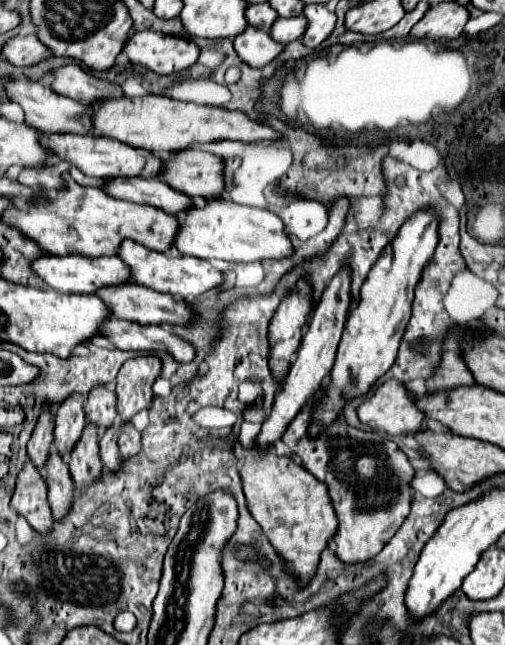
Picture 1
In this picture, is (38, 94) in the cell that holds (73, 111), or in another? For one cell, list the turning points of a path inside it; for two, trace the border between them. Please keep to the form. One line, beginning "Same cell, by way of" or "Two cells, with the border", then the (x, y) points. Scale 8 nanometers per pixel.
Same cell, by way of (55, 109)

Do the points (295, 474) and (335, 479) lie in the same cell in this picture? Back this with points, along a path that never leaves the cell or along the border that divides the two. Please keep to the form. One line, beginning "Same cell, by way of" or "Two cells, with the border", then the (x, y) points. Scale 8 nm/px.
Two cells, with the border (293, 456), (302, 464), (304, 469), (310, 471), (314, 477), (317, 477), (328, 486), (328, 493), (338, 518), (338, 528), (332, 544)

